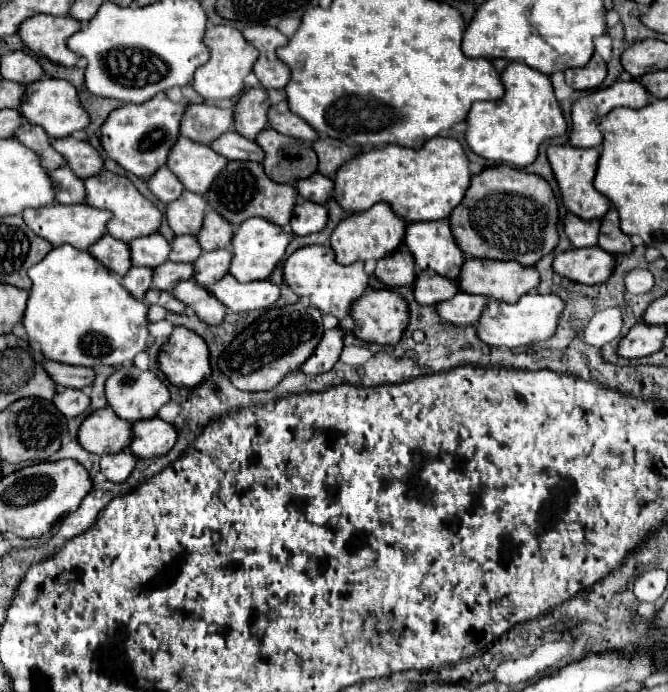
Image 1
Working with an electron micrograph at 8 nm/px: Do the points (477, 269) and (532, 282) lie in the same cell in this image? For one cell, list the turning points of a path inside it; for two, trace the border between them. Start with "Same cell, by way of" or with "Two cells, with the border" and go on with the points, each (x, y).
Same cell, by way of (504, 275)

